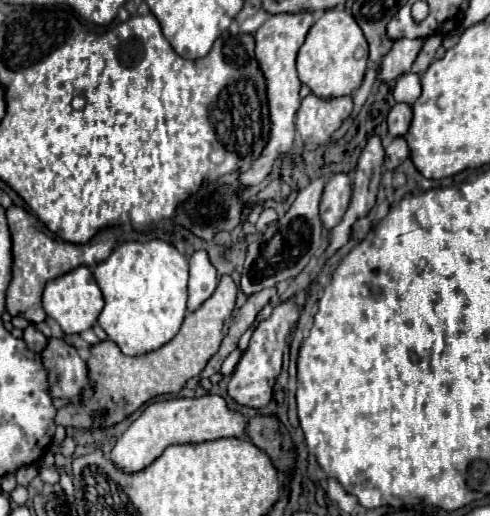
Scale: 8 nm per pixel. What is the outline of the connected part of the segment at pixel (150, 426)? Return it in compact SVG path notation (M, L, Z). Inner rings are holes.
M206 394L202 398L172 398L150 404L138 420L134 420L128 430L118 438L116 446L110 452L110 460L118 470L124 474L136 474L144 468L148 468L162 452L164 448L172 444L200 444L208 440L218 438L244 438L246 418L242 414L230 412L226 406L226 400L220 396Z

